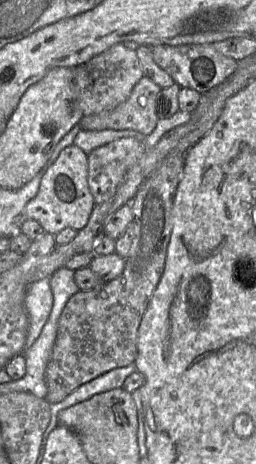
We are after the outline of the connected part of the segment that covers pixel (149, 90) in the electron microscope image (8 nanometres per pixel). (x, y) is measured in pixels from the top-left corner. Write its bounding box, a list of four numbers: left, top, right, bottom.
[79,76,162,137]

